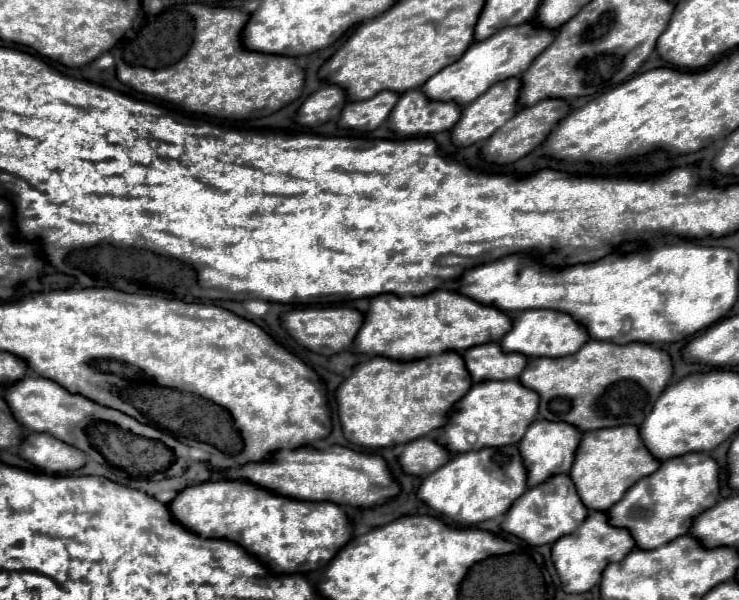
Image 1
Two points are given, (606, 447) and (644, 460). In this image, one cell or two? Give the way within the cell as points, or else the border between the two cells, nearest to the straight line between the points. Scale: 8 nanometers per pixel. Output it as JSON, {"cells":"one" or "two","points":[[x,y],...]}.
{"cells":"one","points":[[610,463],[642,458]]}

